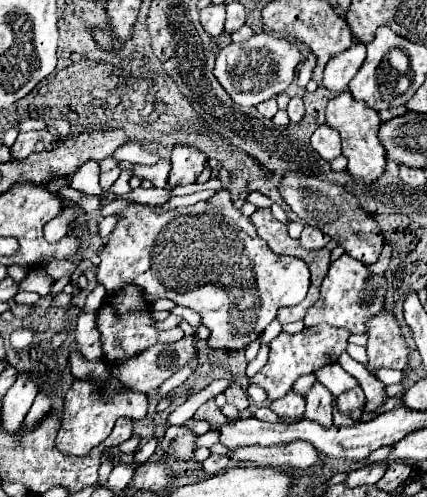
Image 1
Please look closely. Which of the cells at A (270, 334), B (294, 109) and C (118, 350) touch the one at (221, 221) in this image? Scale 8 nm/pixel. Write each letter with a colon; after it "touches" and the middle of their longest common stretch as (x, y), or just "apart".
A: touches (265, 328)
B: apart
C: touches (138, 289)

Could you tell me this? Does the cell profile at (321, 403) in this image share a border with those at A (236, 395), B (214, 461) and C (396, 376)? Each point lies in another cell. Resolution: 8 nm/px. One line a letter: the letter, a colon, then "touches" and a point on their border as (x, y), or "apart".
A: apart
B: apart
C: apart

